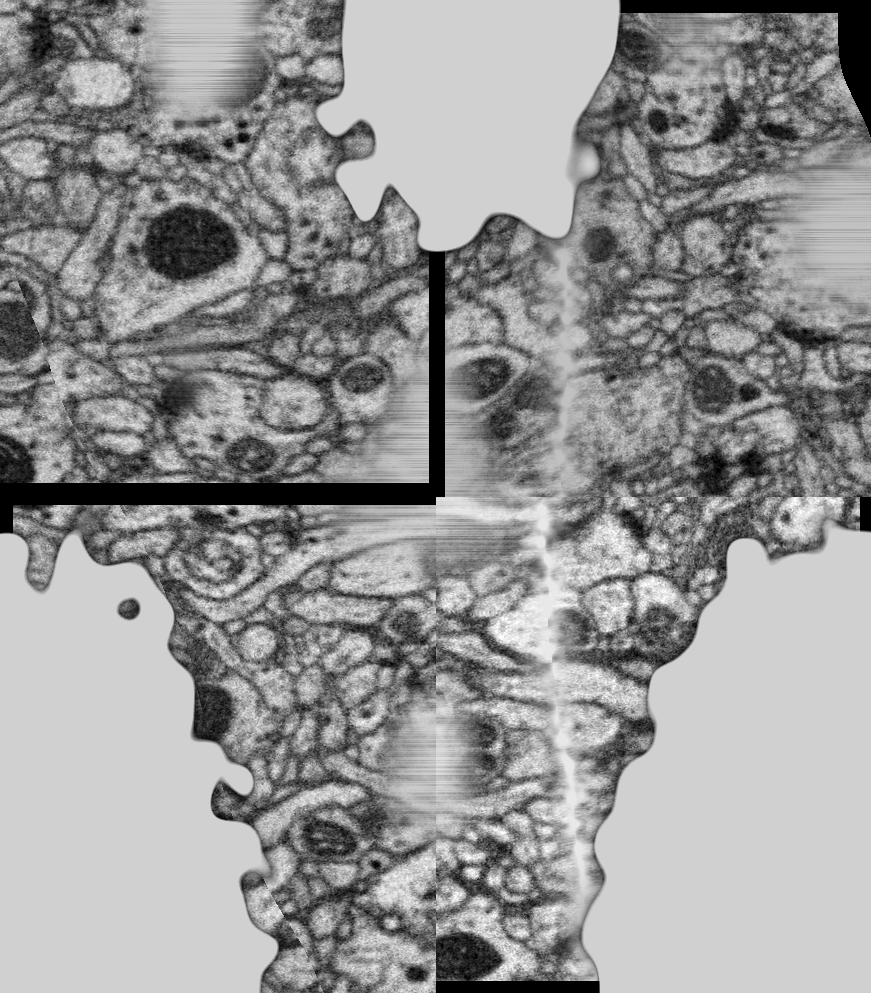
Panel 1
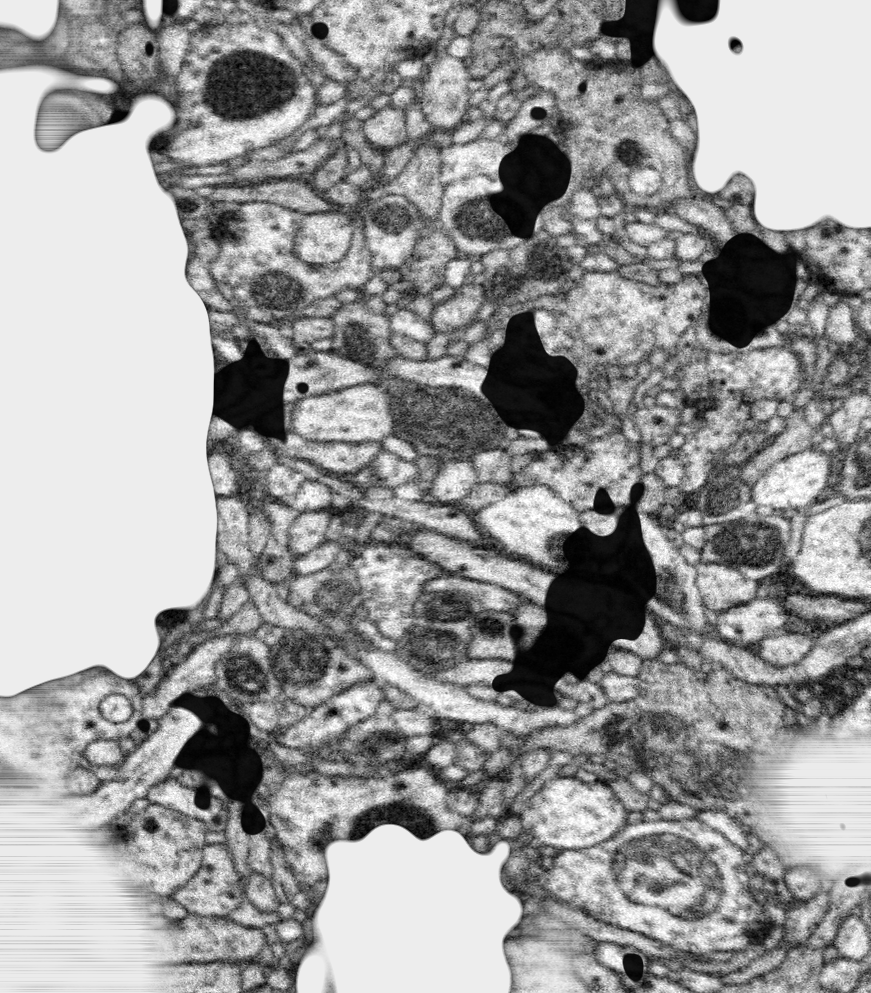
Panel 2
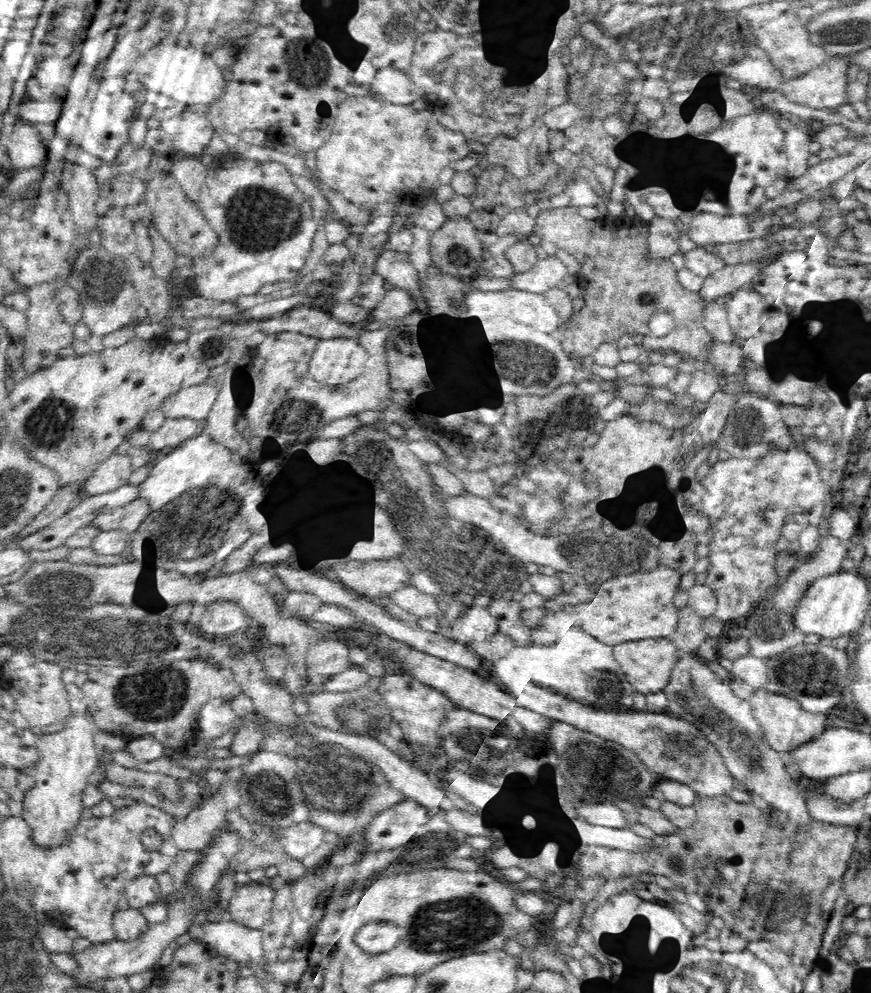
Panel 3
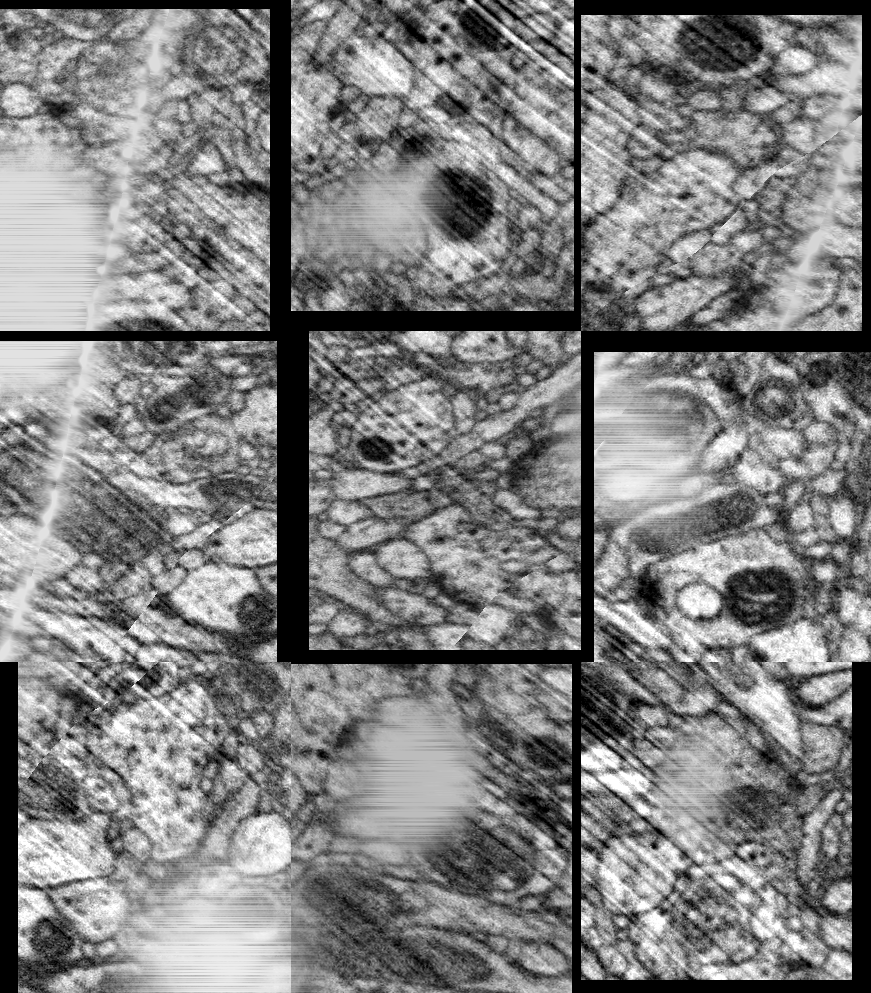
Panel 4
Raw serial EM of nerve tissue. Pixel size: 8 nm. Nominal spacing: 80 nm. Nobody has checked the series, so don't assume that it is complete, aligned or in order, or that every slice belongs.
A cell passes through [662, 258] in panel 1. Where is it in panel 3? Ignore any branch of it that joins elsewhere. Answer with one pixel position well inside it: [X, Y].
[716, 321]

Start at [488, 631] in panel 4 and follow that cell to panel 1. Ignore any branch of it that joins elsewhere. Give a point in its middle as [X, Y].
[729, 338]

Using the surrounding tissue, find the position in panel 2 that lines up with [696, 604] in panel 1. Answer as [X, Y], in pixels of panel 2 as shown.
[676, 542]

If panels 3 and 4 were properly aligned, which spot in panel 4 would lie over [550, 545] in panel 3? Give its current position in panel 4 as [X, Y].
[188, 491]

